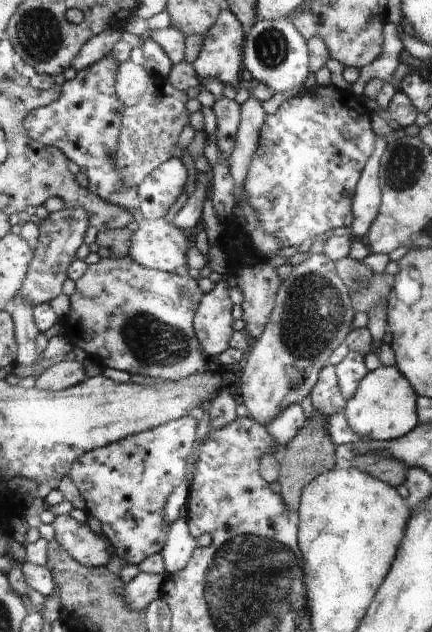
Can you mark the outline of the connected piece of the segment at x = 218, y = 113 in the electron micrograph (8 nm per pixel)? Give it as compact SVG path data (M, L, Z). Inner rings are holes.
M224 96L214 100L214 104L210 108L218 122L216 142L218 142L218 148L224 152L224 158L228 158L232 144L234 144L234 132L236 132L236 124L238 124L238 108L240 106L234 100L228 100Z

